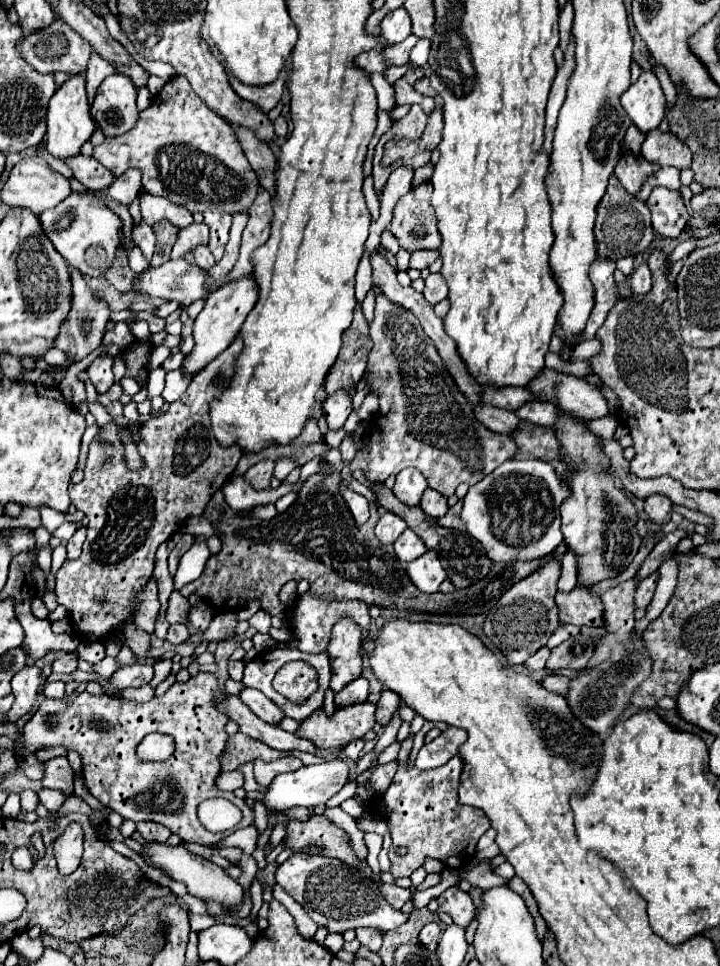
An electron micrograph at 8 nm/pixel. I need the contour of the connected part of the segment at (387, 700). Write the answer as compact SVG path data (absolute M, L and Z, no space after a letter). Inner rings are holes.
M382 690L382 698L380 698L380 702L376 706L378 706L378 710L376 710L376 722L380 726L386 726L390 722L390 718L392 718L394 710L398 710L400 700L398 700L398 696L394 696L394 692Z

